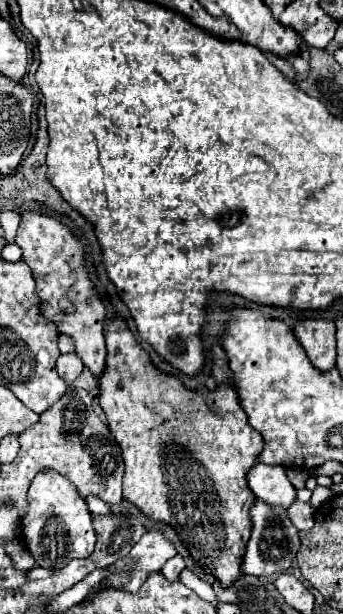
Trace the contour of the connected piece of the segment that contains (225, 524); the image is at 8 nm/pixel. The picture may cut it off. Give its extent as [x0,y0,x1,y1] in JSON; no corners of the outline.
[99,316,263,586]

